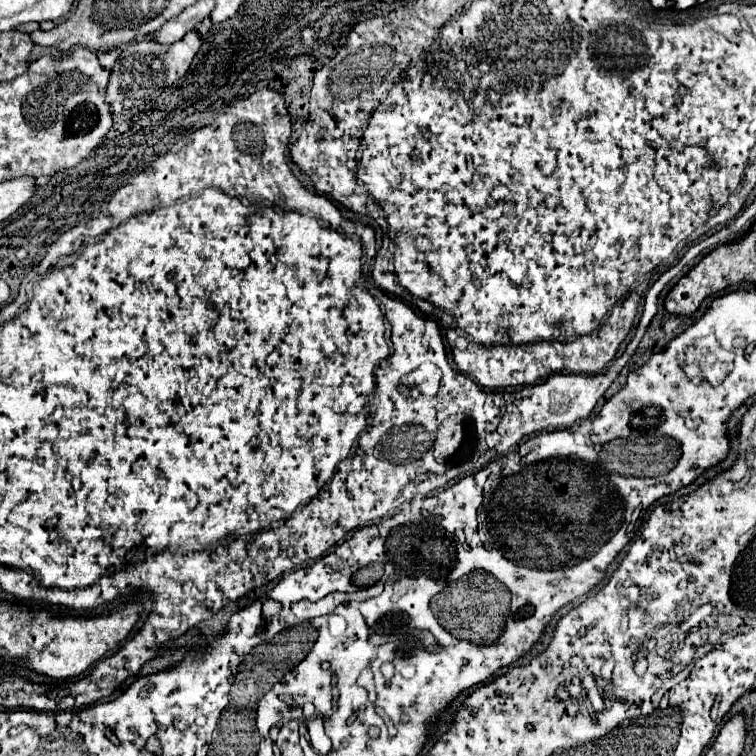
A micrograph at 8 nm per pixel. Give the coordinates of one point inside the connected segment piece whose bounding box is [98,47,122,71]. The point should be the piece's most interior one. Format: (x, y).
(107, 59)

